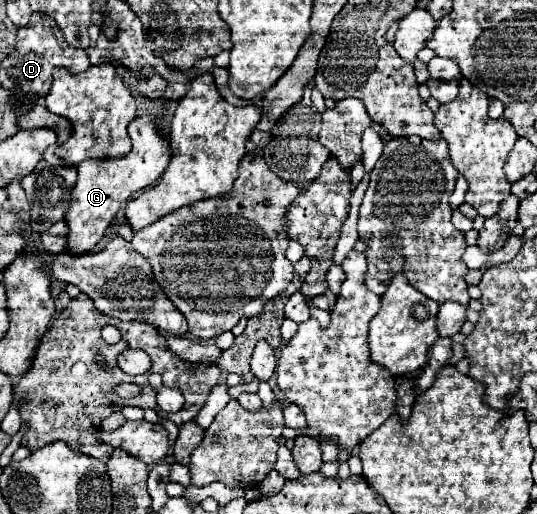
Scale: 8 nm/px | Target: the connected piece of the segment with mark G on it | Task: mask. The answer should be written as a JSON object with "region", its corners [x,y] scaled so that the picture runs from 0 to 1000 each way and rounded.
{"region":[[[261,226],[238,245],[238,265],[246,272],[246,292],[231,307],[201,307],[201,315],[153,315],[145,323],[145,350],[130,374],[130,405],[119,420],[127,436],[123,451],[123,490],[149,498],[168,490],[186,463],[197,455],[205,432],[216,424],[220,409],[253,374],[287,362],[317,315],[317,280],[291,253],[287,226]]]}

